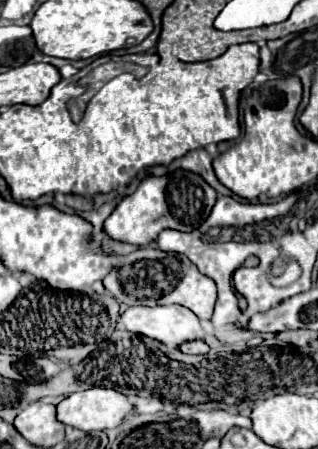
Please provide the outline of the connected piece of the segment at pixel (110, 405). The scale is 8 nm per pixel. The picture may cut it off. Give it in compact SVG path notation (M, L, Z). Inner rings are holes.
M100 386L70 394L56 408L62 424L84 432L116 428L132 412L132 404L124 394Z

